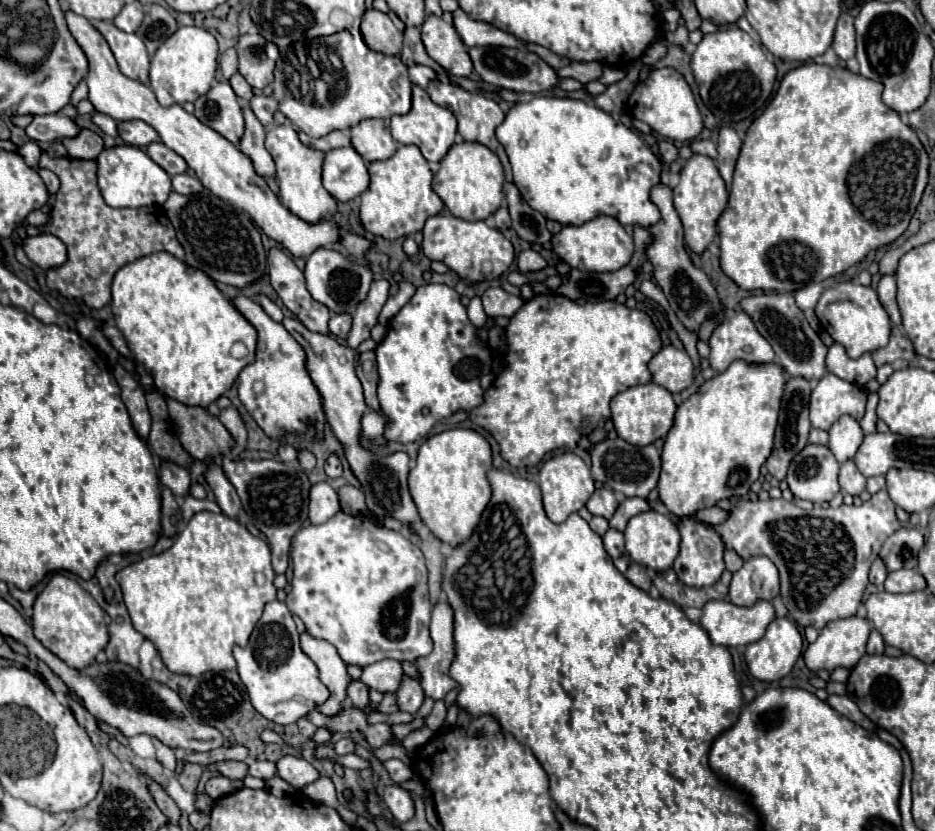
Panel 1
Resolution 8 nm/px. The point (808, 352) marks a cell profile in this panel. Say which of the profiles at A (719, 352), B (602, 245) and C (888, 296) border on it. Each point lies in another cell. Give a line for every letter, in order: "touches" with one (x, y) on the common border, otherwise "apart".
A: touches (760, 333)
B: apart
C: apart

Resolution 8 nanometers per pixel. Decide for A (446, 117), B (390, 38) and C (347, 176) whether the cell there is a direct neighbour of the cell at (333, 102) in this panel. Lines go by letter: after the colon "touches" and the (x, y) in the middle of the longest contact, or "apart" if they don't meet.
A: touches (409, 108)
B: touches (384, 53)
C: apart

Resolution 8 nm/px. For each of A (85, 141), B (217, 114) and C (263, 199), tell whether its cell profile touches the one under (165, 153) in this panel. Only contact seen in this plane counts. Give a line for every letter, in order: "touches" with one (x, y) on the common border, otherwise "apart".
A: apart
B: apart
C: touches (175, 152)

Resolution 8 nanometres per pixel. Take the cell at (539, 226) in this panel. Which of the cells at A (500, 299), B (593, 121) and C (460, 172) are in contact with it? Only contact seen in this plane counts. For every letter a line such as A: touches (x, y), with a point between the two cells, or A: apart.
A: apart
B: touches (527, 202)
C: touches (504, 193)

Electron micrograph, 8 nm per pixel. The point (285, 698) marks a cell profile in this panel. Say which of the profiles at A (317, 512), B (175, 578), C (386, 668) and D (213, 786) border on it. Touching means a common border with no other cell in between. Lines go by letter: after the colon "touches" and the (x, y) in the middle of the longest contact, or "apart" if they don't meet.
A: apart
B: touches (250, 634)
C: apart
D: apart

